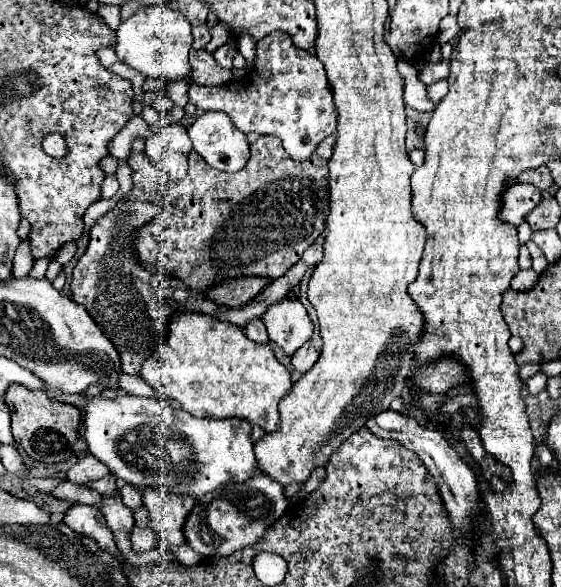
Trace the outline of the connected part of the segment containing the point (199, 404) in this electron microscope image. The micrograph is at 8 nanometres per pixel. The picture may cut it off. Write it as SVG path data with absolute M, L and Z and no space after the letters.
M179 312L173 316L165 346L143 364L139 376L157 396L177 400L183 410L197 418L243 418L253 426L261 426L265 432L279 428L277 404L293 386L291 372L275 358L269 344L255 344L239 326L197 312Z

